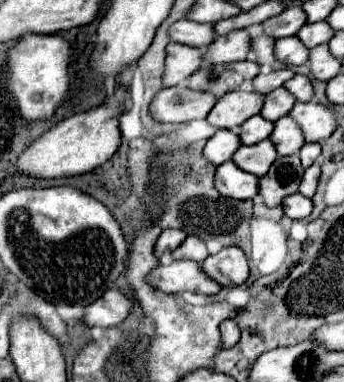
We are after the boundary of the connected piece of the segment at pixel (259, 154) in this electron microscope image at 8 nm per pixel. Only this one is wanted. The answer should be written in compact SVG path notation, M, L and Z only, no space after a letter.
M265 139L265 141L259 141L255 145L243 145L233 155L233 163L247 173L263 177L269 171L275 157L277 157L275 145L271 143L271 139Z

